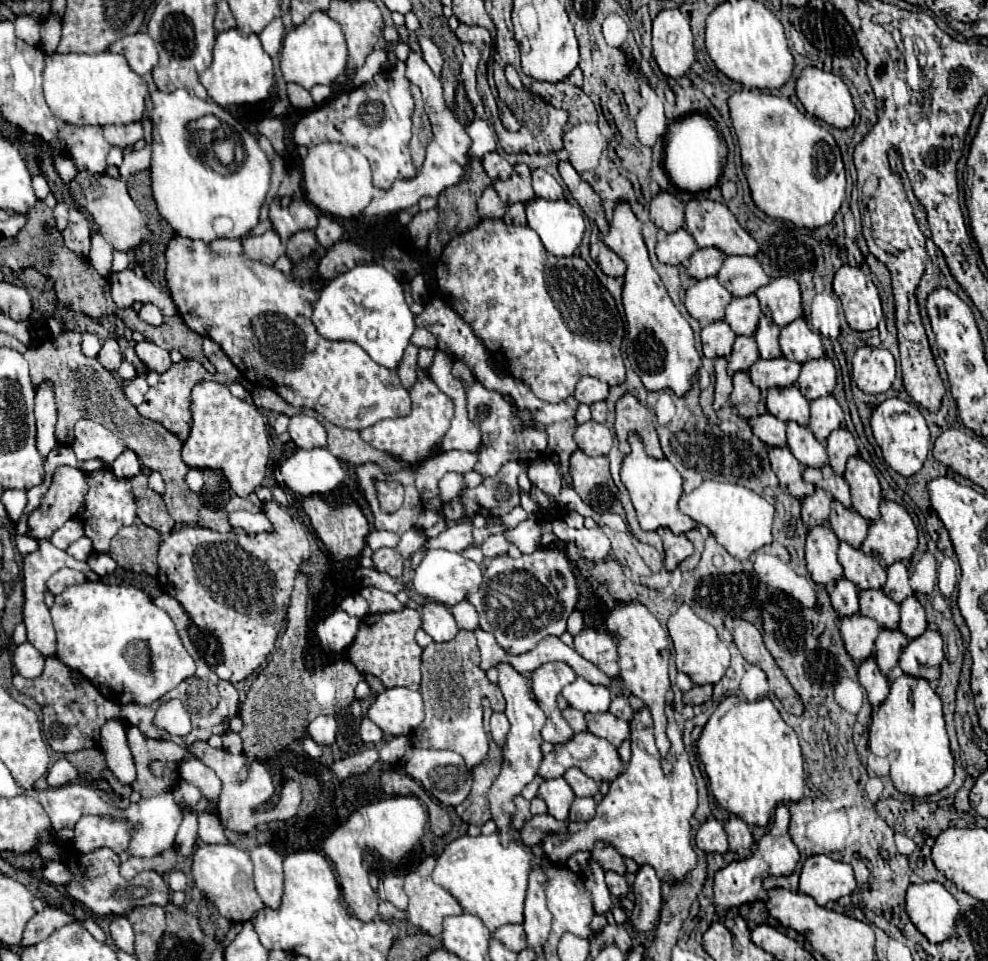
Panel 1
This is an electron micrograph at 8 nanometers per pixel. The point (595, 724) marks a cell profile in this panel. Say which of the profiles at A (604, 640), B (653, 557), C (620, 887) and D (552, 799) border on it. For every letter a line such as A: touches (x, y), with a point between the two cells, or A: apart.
A: apart
B: apart
C: apart
D: apart

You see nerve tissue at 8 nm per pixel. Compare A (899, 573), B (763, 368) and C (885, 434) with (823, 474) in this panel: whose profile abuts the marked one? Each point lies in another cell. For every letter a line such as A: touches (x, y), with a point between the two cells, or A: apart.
A: apart
B: apart
C: apart

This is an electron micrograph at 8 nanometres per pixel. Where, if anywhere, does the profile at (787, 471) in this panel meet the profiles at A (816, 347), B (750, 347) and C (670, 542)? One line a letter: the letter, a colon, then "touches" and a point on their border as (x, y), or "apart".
A: apart
B: apart
C: apart

